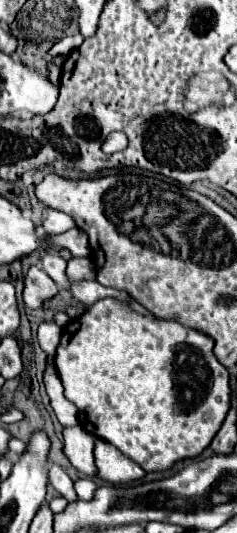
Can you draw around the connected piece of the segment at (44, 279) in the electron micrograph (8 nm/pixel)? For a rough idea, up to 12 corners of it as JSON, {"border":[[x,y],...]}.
{"border":[[38,266],[26,272],[24,302],[40,308],[60,288]]}

